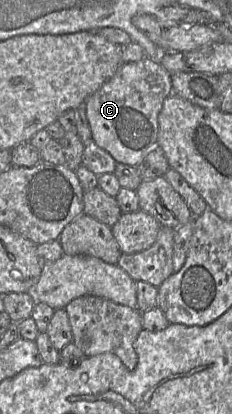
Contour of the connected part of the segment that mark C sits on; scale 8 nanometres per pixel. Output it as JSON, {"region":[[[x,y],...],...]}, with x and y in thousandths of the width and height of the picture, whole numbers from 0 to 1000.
{"region":[[[625,140],[595,150],[534,152],[474,193],[371,239],[371,285],[397,338],[504,394],[595,401],[655,360],[681,355],[681,280],[711,239],[746,229],[737,184],[681,143]]]}

